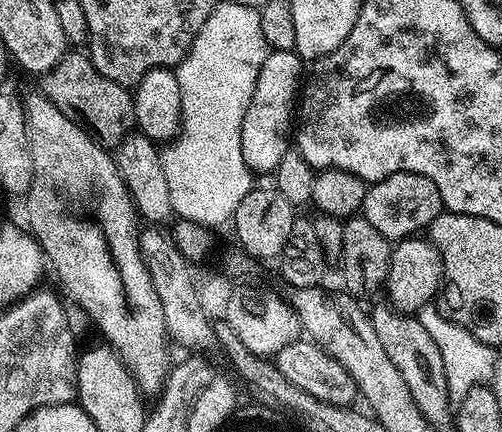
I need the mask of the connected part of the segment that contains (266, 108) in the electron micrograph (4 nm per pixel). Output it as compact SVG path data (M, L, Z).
M271 50L265 64L261 64L251 103L241 124L243 160L248 169L256 175L270 175L274 172L281 156L285 156L289 148L289 139L293 134L293 115L297 110L297 99L301 94L301 79L304 74L304 59L294 50Z

